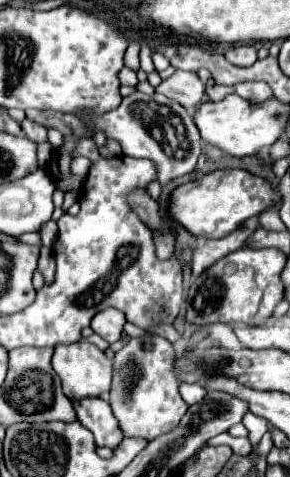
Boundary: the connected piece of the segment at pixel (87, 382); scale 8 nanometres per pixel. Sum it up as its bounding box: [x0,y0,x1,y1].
[52,340,112,400]

